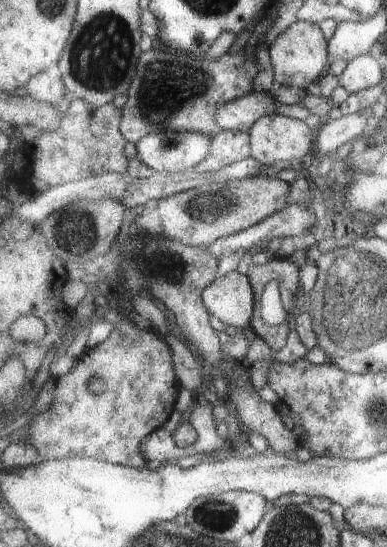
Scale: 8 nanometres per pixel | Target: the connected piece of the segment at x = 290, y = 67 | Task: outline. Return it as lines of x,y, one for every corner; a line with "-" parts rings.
297,20
270,45
276,86
289,86
307,92
330,62
329,40
323,33
322,26
314,21

